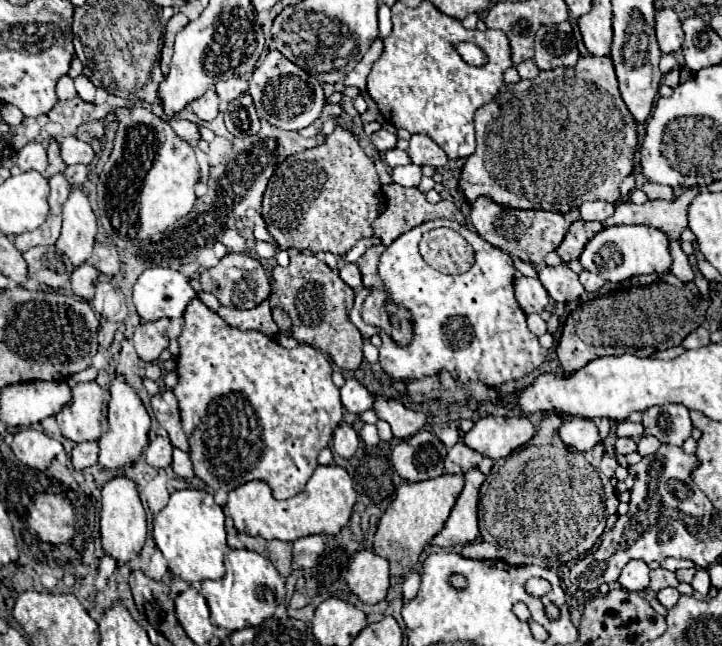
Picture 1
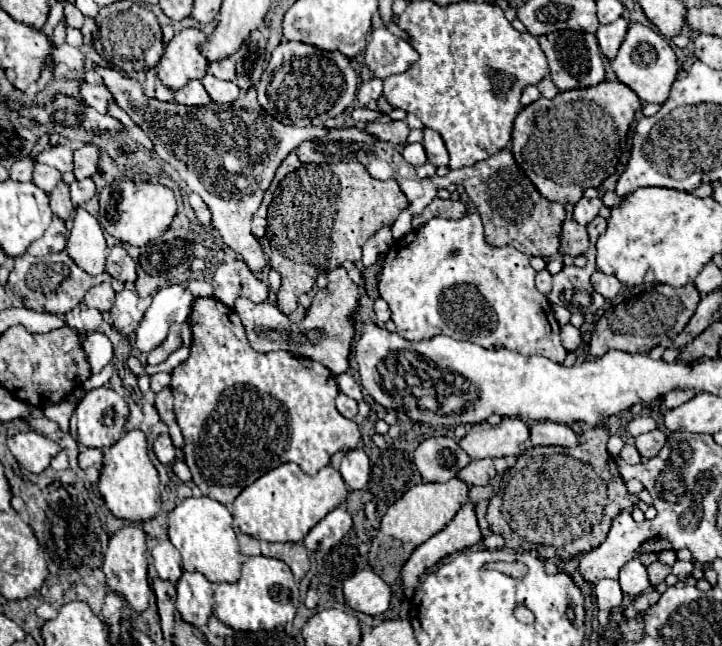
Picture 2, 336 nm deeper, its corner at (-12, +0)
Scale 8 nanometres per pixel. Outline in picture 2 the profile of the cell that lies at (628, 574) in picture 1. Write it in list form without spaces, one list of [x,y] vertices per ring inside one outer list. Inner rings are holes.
[[[638,558],[636,560],[630,560],[628,564],[624,564],[624,568],[620,570],[618,582],[622,586],[622,592],[628,594],[628,596],[638,596],[646,588],[650,588],[646,568],[644,568],[644,564]]]

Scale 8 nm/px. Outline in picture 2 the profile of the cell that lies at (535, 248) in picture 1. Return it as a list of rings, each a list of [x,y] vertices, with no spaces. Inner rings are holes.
[[[510,148],[496,152],[494,156],[474,164],[472,168],[452,170],[448,174],[448,180],[454,180],[454,184],[464,184],[466,194],[478,206],[480,216],[484,220],[484,232],[488,244],[496,244],[496,246],[512,244],[516,250],[524,252],[526,256],[542,256],[542,258],[554,256],[558,252],[560,224],[566,216],[564,206],[546,200],[536,190],[530,178],[516,164]]]

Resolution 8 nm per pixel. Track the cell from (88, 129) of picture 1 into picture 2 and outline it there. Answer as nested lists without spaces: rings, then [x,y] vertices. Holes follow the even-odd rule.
[[[82,146],[78,150],[74,150],[74,176],[76,180],[84,180],[90,178],[96,172],[96,164],[98,164],[100,152],[96,146]]]

